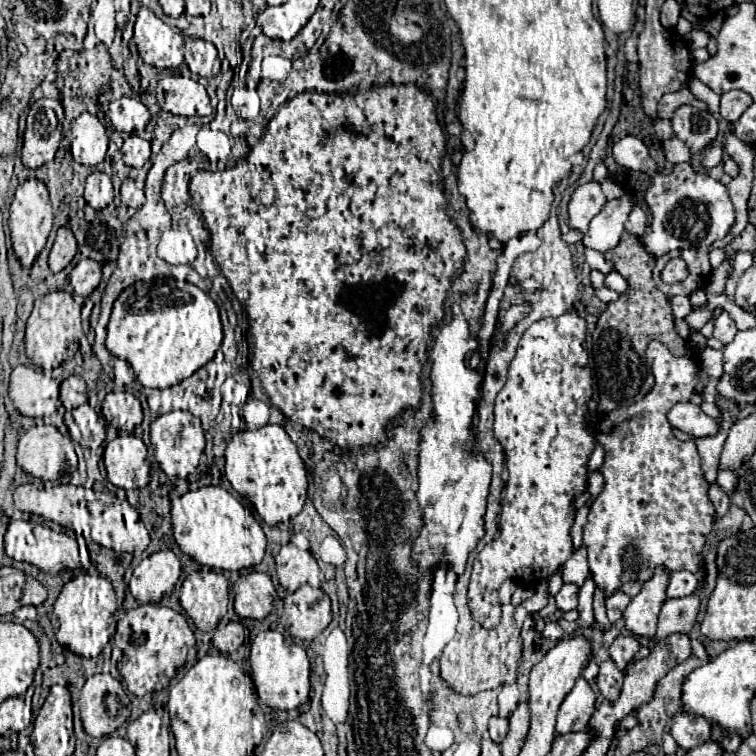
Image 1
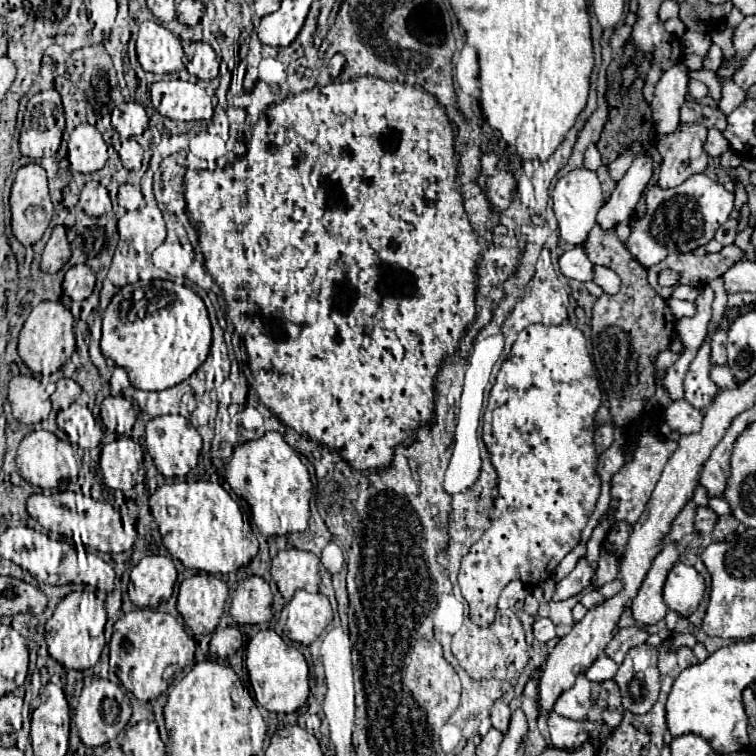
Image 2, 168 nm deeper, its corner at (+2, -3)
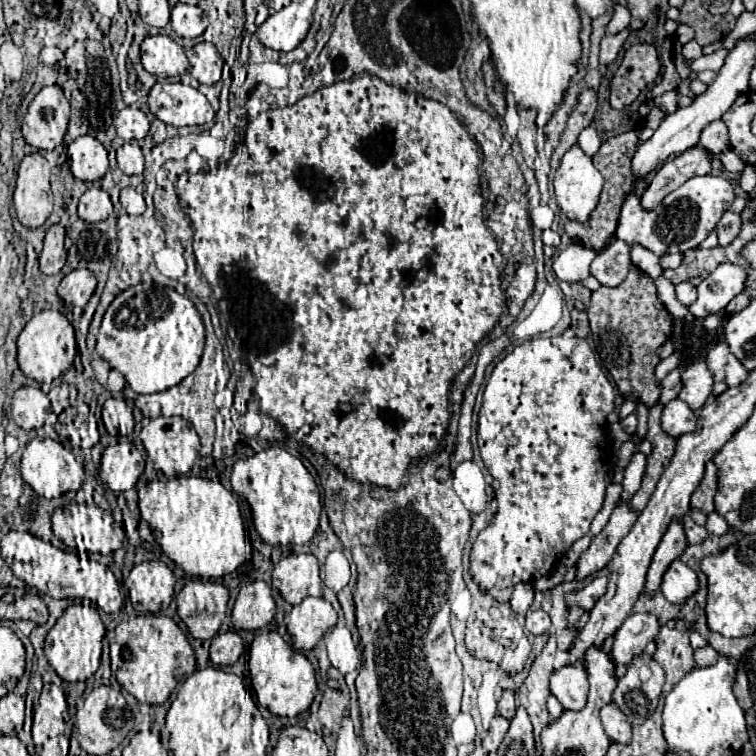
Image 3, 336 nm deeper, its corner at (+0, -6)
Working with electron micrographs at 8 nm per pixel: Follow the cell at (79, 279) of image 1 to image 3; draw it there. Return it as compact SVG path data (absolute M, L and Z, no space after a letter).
M79 268L79 270L71 270L59 284L57 288L57 294L67 302L67 304L73 304L73 306L79 306L83 308L89 298L93 296L95 292L95 286L97 286L97 280L95 276L85 270L85 268Z

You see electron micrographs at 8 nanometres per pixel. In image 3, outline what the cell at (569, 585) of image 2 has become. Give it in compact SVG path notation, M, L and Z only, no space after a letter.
M621 500L615 506L607 526L601 530L601 534L597 534L593 538L589 550L579 558L577 570L575 570L575 580L583 580L583 578L603 570L611 562L619 542L629 534L635 520L637 520L637 514L629 508L627 502Z

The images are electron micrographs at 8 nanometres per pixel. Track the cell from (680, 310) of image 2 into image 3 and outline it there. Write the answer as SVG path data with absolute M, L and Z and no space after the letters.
M725 262L717 266L699 286L697 300L689 306L689 312L695 318L705 318L723 310L731 298L745 290L747 270L743 266Z

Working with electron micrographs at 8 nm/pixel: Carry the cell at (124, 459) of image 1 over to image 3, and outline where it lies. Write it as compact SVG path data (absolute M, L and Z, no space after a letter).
M120 440L115 446L107 446L101 456L99 478L115 492L131 490L139 476L143 474L145 458L143 454L125 440Z

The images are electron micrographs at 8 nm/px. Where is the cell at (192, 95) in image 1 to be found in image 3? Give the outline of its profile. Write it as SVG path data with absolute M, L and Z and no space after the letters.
M181 82L155 84L149 92L149 110L171 126L195 126L211 122L215 112L209 100L191 86Z

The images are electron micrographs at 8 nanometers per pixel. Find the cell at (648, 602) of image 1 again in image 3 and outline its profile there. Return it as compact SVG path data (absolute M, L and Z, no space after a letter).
M673 520L657 546L657 552L653 556L653 562L647 572L647 584L645 584L645 594L657 594L663 582L663 574L667 572L667 566L677 560L687 546L687 538L683 532L683 526L679 520Z

